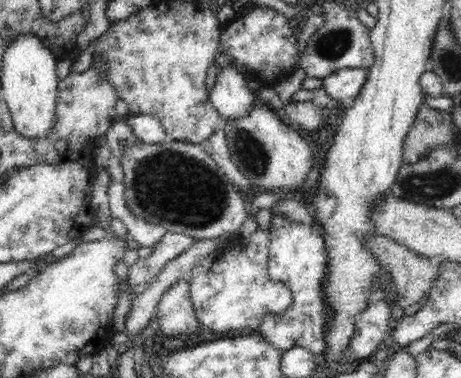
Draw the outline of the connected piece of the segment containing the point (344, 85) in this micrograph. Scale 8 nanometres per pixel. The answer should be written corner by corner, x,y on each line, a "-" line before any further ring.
342,68
323,78
322,88
340,104
348,105
358,97
366,83
368,68

